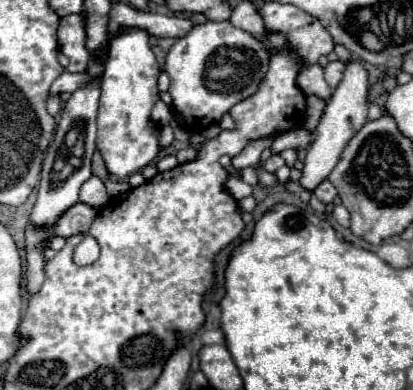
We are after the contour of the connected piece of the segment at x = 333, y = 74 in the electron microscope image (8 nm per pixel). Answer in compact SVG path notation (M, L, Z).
M333 61L327 65L325 69L325 81L335 89L337 83L341 81L341 75L343 75L343 61Z

